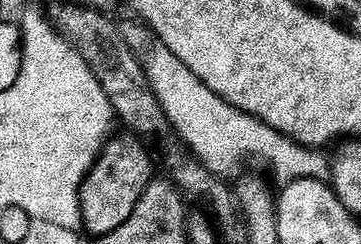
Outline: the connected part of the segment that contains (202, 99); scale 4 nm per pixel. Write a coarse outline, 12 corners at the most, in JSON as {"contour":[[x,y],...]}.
{"contour":[[120,21],[172,131],[210,174],[279,184],[329,158],[241,112],[146,25]]}

